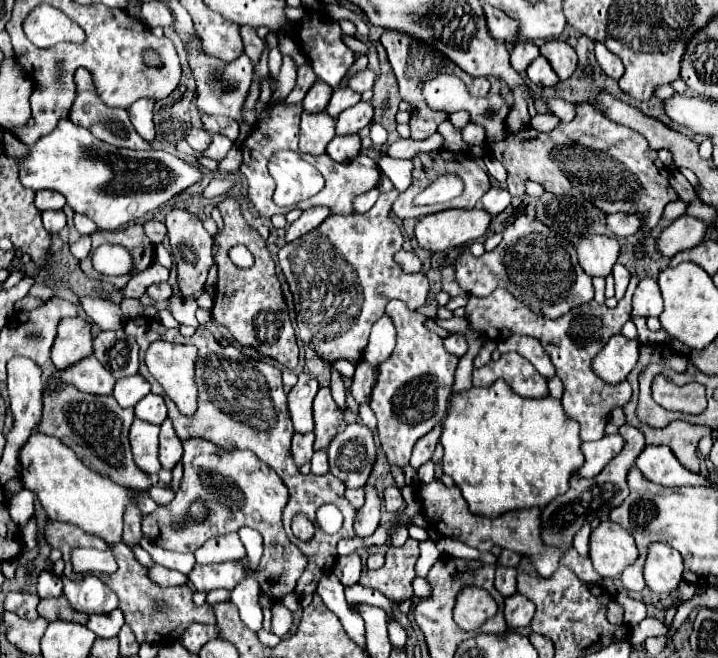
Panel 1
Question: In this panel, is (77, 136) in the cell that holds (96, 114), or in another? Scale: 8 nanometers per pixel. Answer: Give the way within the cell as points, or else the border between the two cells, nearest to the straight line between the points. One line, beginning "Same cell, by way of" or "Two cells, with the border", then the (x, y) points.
Two cells, with the border (68, 118), (75, 125), (88, 129), (97, 139), (109, 143), (109, 145), (132, 150), (151, 150), (152, 148)

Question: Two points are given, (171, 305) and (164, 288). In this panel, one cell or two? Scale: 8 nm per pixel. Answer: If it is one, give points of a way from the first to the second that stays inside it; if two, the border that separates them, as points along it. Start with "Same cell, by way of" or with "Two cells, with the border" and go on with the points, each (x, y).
Two cells, with the border (146, 292), (155, 301), (166, 301), (174, 295)

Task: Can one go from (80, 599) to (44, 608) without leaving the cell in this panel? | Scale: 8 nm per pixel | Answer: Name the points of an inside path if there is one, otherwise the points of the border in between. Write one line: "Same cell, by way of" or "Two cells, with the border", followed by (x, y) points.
Two cells, with the border (63, 596), (65, 596), (69, 600), (69, 603), (71, 604), (71, 607), (73, 609), (76, 609), (81, 613), (86, 613), (88, 616)

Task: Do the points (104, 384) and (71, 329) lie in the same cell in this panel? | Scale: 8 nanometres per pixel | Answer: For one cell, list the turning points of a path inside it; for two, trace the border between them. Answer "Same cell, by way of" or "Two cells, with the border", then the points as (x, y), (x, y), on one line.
Two cells, with the border (55, 369), (66, 369), (67, 367), (74, 365), (77, 361), (80, 361), (85, 357), (90, 357), (93, 354)

